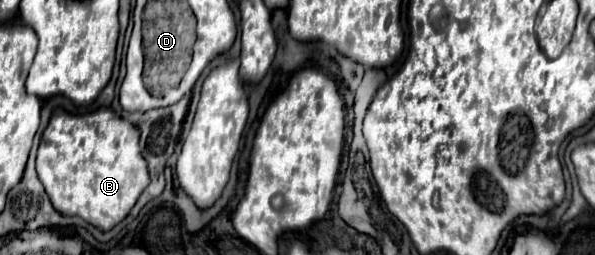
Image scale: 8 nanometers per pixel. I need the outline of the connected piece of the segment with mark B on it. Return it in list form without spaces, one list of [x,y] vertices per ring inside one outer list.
[[[109,107],[89,115],[53,111],[37,151],[37,173],[59,213],[79,215],[101,231],[121,223],[149,185],[147,161],[139,153],[139,129],[117,119]]]

